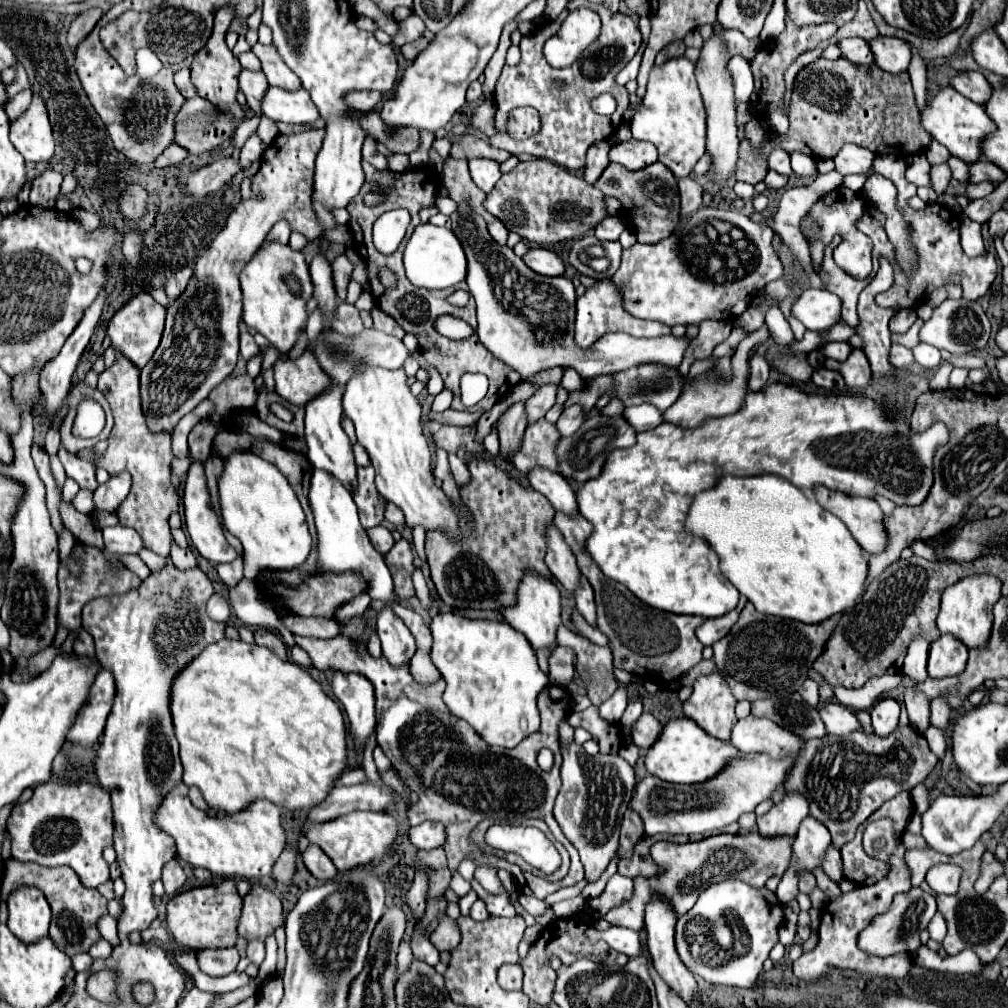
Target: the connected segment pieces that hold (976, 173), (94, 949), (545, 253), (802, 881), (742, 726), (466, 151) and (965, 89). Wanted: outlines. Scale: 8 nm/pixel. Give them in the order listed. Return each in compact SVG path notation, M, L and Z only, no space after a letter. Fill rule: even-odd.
M979 158L977 162L969 164L969 182L975 184L975 182L983 182L983 180L991 180L991 182L997 182L997 180L1005 180L1007 174L1003 170L999 170L999 166L995 166L993 162L985 160L985 158Z
M99 938L99 942L95 942L89 948L89 956L91 958L105 958L107 954L111 954L111 944L105 938Z
M529 248L529 252L523 256L523 262L541 276L561 276L565 270L561 258L547 248Z
M801 872L799 874L799 892L809 894L815 888L815 876L811 872Z
M755 716L737 720L737 724L731 730L731 744L747 754L767 752L773 758L797 752L803 746L803 742L795 734L783 730L781 726L777 726L767 718L755 718Z
M461 136L461 138L457 138L453 142L451 156L453 158L465 158L465 160L471 160L471 158L491 158L491 160L497 160L497 162L505 162L511 154L505 152L505 150L491 148L491 144L481 140L481 138Z
M957 72L951 82L949 82L957 92L961 92L963 96L967 96L969 100L977 102L977 104L985 104L991 96L991 84L985 80L985 76L981 72Z

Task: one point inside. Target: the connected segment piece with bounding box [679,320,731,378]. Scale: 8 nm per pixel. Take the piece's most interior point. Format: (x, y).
(711, 332)

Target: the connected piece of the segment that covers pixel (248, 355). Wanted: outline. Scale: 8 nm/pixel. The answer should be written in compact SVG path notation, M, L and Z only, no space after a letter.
M243 330L243 332L241 332L241 356L243 356L245 360L251 360L251 358L257 356L257 354L259 354L259 346L257 346L257 342L253 340L251 332Z

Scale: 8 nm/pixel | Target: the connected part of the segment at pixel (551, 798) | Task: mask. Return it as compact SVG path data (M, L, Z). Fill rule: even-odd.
M295 636L295 642L309 654L317 670L335 668L341 672L355 672L365 676L373 684L375 700L377 700L375 704L377 706L377 744L391 760L393 768L397 768L401 780L417 794L423 794L423 798L431 798L431 820L443 822L447 832L443 850L447 854L451 872L457 870L459 862L467 854L475 856L475 844L471 840L471 832L481 820L541 818L547 822L553 836L569 850L571 854L569 874L559 882L549 882L549 880L535 880L533 874L521 870L519 866L497 866L497 868L505 868L507 872L511 872L515 876L519 890L539 900L543 900L551 892L557 892L563 886L573 886L585 878L583 864L579 860L575 846L563 836L553 816L553 804L557 798L557 790L561 788L559 724L565 722L571 712L571 696L565 688L547 686L541 690L537 698L537 704L541 710L539 732L527 736L513 750L487 748L485 742L471 730L471 726L467 726L467 722L463 722L461 718L453 716L445 706L445 702L441 700L445 690L443 680L431 686L421 686L411 678L409 666L393 668L383 656L375 660L369 656L365 642L363 646L351 646L351 642L347 642L347 638L343 636L337 636L331 640L317 640L317 638L313 640L313 638ZM541 748L549 748L555 754L555 766L551 772L543 772L535 762L537 752Z

